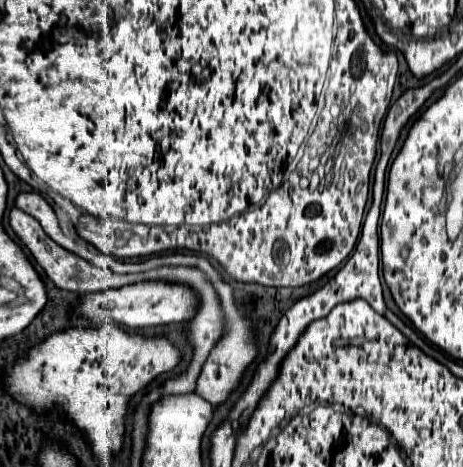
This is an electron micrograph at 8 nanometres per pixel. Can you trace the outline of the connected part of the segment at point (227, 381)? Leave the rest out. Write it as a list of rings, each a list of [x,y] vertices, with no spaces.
[[[160,255],[160,257],[150,257],[150,259],[146,259],[146,261],[140,261],[140,263],[118,261],[118,259],[114,259],[114,257],[108,259],[108,267],[110,267],[114,273],[140,273],[140,271],[156,269],[156,267],[162,267],[162,265],[196,267],[196,269],[200,269],[202,273],[208,275],[210,283],[214,285],[214,289],[216,289],[216,293],[218,293],[218,299],[220,299],[220,305],[222,305],[222,311],[224,311],[224,331],[226,331],[226,333],[214,343],[214,347],[212,347],[212,351],[210,351],[206,363],[202,365],[202,373],[200,373],[198,381],[196,381],[196,389],[194,389],[196,395],[204,397],[204,399],[210,401],[212,405],[218,405],[218,403],[222,403],[222,401],[228,397],[228,393],[238,385],[238,381],[240,381],[240,377],[242,377],[242,373],[244,373],[244,369],[246,369],[246,367],[254,361],[254,357],[256,357],[256,345],[254,345],[254,341],[252,341],[254,333],[252,333],[252,329],[250,329],[250,321],[248,321],[248,317],[244,317],[244,315],[238,311],[238,307],[236,307],[236,303],[234,303],[234,297],[232,297],[230,285],[224,283],[224,279],[220,277],[220,273],[218,273],[218,271],[212,267],[212,263],[210,263],[206,257],[202,257],[202,255]]]

